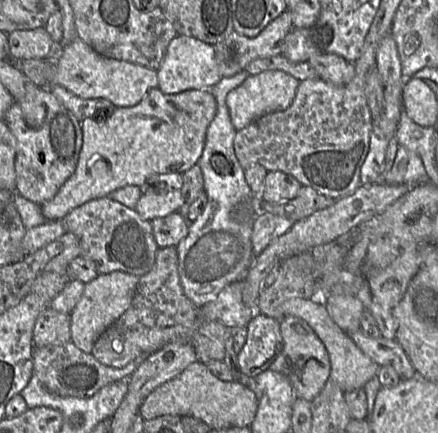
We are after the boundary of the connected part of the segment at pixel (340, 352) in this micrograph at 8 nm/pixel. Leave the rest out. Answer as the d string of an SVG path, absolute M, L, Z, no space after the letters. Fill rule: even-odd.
M294 298L283 303L283 312L285 316L293 315L303 319L314 330L329 355L331 365L329 378L344 392L364 388L364 385L376 375L380 366L365 355L352 338L332 320L323 302Z

